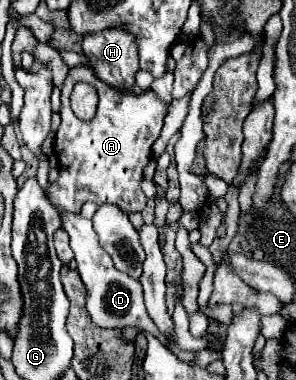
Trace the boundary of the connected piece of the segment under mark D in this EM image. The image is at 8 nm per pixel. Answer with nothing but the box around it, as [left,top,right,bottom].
[62,215,196,361]

